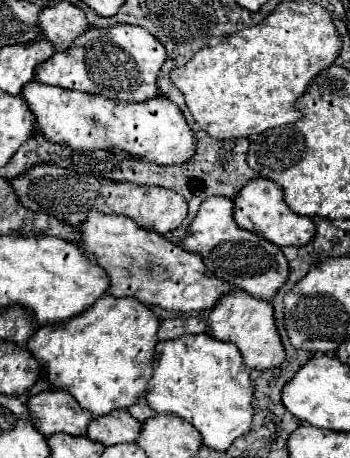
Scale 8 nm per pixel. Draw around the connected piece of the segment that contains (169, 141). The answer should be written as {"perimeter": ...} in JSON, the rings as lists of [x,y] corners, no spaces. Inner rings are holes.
{"perimeter":[[[39,81],[29,83],[21,95],[33,115],[37,115],[37,129],[51,143],[71,149],[121,149],[135,159],[143,159],[163,167],[183,165],[195,155],[197,135],[187,125],[179,107],[167,97],[155,97],[143,103],[123,103],[111,101],[101,95],[43,85]]]}

